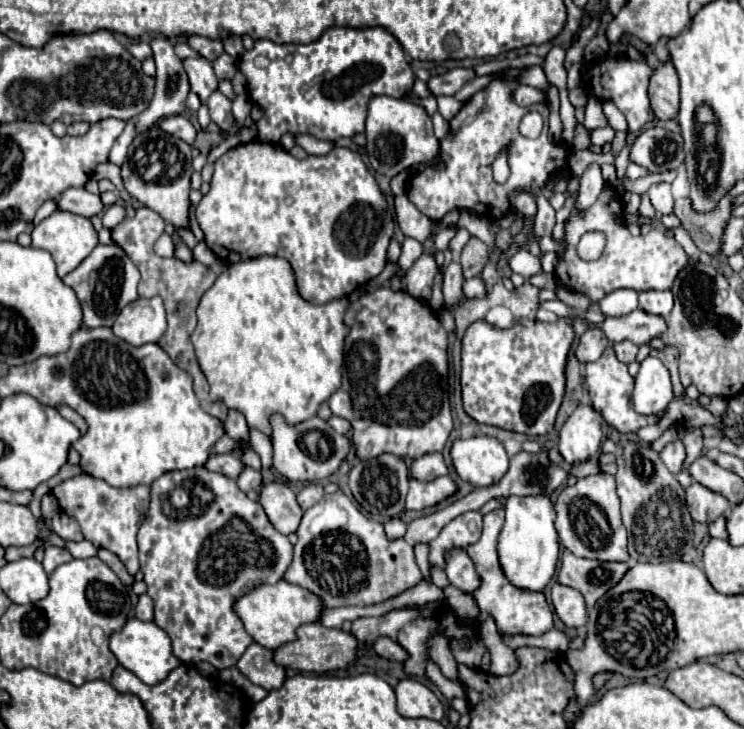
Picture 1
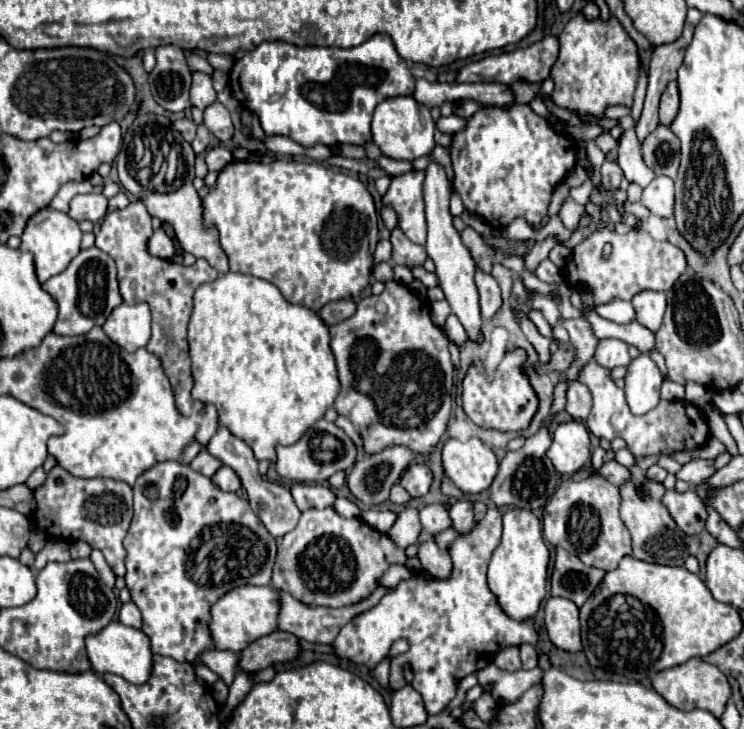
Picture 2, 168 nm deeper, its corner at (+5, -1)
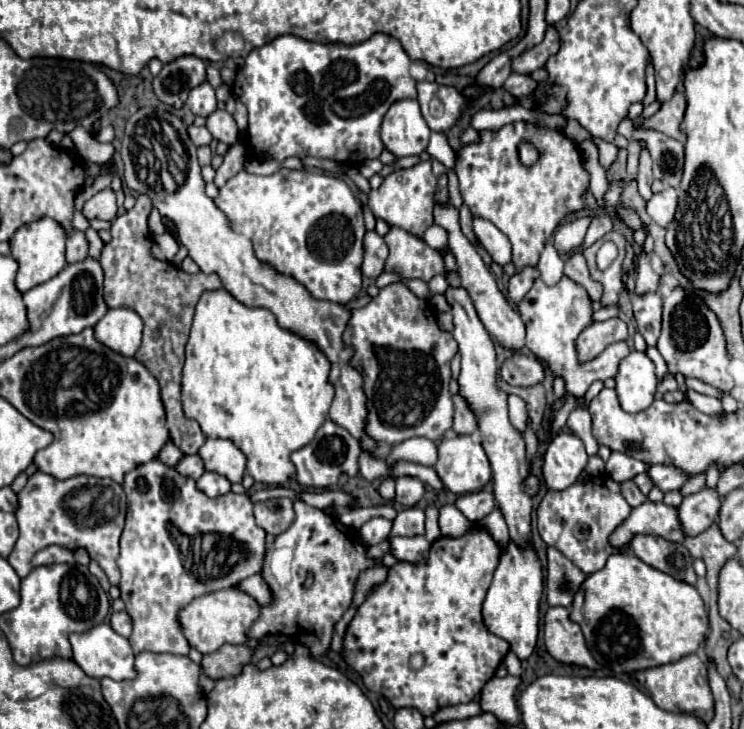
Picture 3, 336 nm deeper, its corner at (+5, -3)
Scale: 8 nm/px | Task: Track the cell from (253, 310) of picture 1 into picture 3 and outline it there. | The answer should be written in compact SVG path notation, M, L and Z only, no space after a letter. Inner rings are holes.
M225 287L205 291L197 303L191 335L185 349L183 411L201 425L207 437L231 439L247 455L247 473L265 485L281 485L293 475L289 455L305 447L327 419L335 397L329 381L331 363L309 339L279 327L275 315L265 307L249 307L237 301Z

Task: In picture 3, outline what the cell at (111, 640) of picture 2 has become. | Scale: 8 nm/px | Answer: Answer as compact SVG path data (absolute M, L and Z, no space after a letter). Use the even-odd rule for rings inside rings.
M101 623L85 633L75 633L71 635L71 645L73 645L73 659L75 663L91 677L103 679L111 677L115 681L123 679L135 679L137 669L135 669L135 653L129 645L129 639L115 633L109 623Z

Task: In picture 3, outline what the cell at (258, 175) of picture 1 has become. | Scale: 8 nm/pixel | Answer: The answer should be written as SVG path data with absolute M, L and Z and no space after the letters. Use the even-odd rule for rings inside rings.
M281 169L269 177L239 171L221 187L215 205L227 215L235 233L251 239L261 263L293 277L315 299L349 303L361 291L363 209L343 179L307 169Z

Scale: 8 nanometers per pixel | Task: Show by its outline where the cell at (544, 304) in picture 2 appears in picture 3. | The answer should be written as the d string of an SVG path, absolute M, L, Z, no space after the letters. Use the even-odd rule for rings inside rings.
M563 277L557 285L549 287L541 279L535 279L531 291L521 299L519 303L521 319L527 327L527 341L525 345L533 351L535 357L539 357L545 365L551 367L553 375L561 375L565 379L565 387L571 395L581 397L589 389L589 385L597 379L605 381L609 377L615 377L619 371L621 359L629 355L629 347L625 341L611 343L601 355L597 355L593 361L579 365L577 353L575 353L575 339L579 333L593 322L591 301L587 291L571 281L569 277Z

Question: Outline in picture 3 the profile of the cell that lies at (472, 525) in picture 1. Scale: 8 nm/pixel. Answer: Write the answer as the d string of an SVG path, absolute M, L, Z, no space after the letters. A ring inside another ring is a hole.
M477 491L469 495L461 495L455 501L455 507L469 519L469 521L479 521L485 515L489 515L495 509L495 497L489 491Z

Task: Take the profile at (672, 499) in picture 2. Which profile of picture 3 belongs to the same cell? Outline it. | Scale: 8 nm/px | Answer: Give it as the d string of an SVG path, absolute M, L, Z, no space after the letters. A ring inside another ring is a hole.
M649 499L639 507L635 507L629 519L615 529L615 533L611 535L611 543L615 543L615 547L623 547L631 541L631 535L635 533L653 533L669 541L685 539L685 531L679 521L677 507L665 505L663 501L653 503Z

